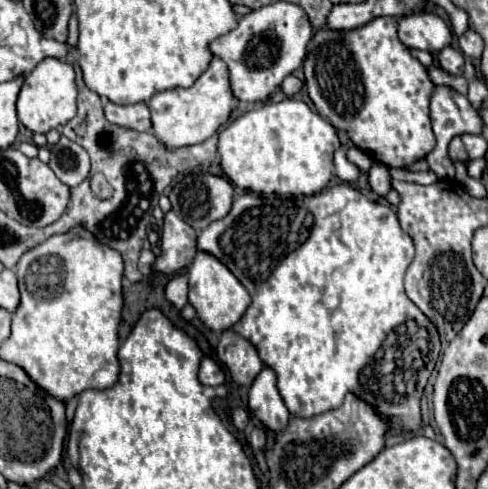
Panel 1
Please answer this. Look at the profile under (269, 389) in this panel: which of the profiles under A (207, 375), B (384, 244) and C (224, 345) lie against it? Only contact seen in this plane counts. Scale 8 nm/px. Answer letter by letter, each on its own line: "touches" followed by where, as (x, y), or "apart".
A: apart
B: touches (278, 388)
C: touches (255, 377)

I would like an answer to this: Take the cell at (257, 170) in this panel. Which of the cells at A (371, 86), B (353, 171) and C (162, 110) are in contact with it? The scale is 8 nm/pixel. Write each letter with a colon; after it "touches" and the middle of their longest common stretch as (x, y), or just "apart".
A: touches (328, 121)
B: touches (333, 158)
C: touches (224, 124)

